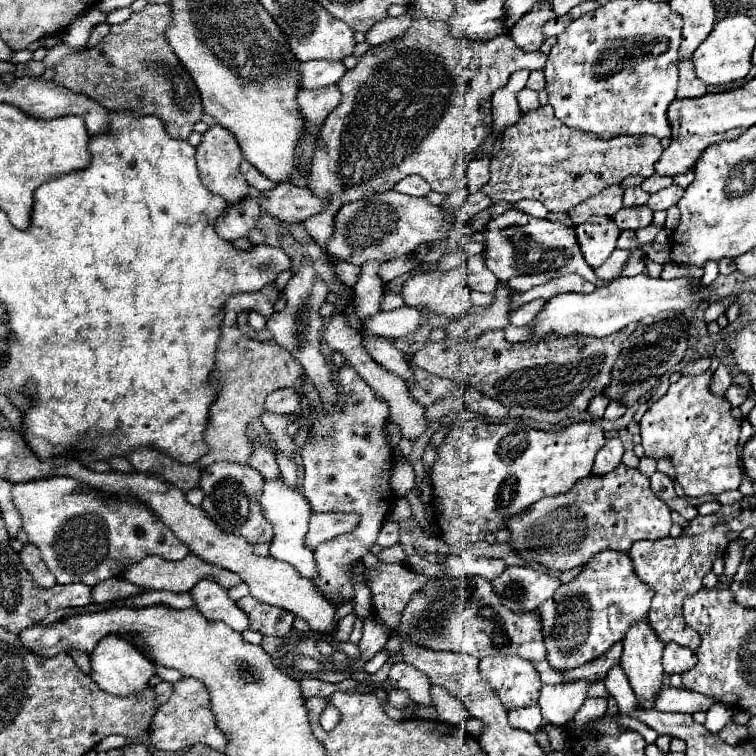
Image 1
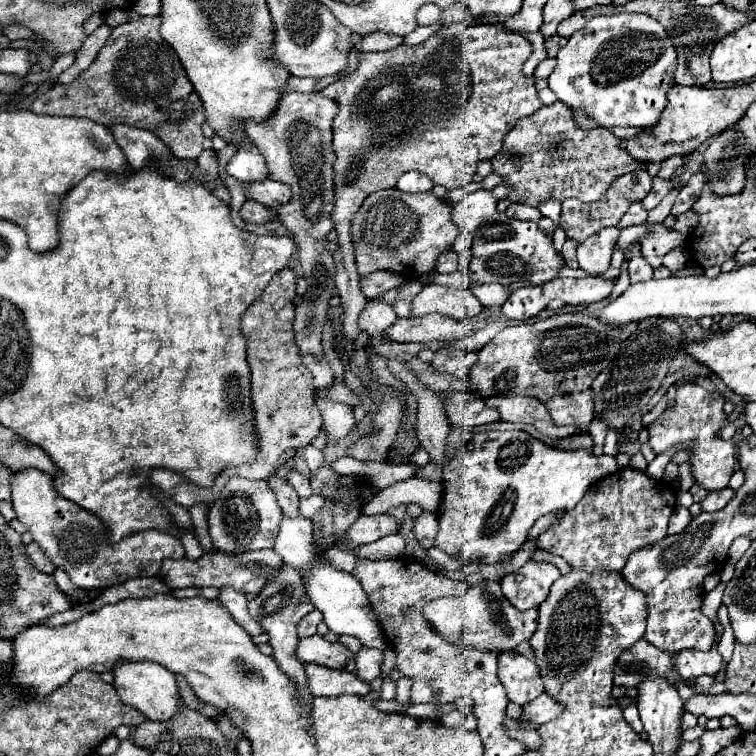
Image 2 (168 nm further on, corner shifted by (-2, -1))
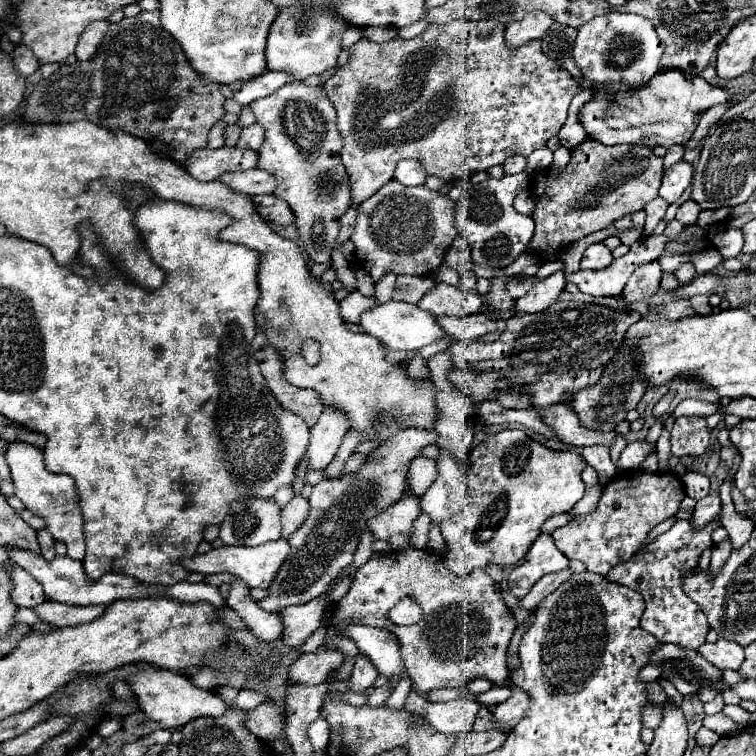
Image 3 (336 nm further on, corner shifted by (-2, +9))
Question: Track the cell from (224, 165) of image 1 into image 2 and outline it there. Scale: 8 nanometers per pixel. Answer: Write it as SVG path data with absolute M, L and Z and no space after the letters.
M247 199L241 209L239 209L239 215L247 221L247 223L267 223L271 221L271 211L267 207L263 207L261 203L253 201L253 199Z

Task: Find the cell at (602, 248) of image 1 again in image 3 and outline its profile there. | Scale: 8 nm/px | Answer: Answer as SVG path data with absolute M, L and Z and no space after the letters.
M595 243L585 249L581 259L581 269L603 269L611 265L611 261L613 261L611 251L603 243Z

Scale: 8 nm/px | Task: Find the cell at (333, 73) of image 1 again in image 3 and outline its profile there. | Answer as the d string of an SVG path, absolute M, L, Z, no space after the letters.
M267 71L263 75L257 75L253 79L247 79L247 81L241 81L241 83L233 83L231 89L233 89L233 97L237 103L241 105L249 105L251 101L255 99L261 99L269 93L273 93L275 89L279 89L281 85L293 81L293 77L289 77L287 73L281 73L281 71Z

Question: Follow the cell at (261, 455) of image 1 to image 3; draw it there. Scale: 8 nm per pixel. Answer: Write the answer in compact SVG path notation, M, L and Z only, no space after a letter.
M295 495L287 503L287 507L281 511L281 521L283 521L281 537L289 539L301 527L301 523L307 519L307 515L309 515L309 503L307 503L307 499L303 499L301 495Z

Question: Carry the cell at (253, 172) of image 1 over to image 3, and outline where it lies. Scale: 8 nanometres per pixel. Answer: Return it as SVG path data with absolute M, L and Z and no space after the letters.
M253 123L253 125L241 129L241 137L239 137L237 147L257 151L257 149L261 147L261 143L263 143L263 127L261 127L261 125Z

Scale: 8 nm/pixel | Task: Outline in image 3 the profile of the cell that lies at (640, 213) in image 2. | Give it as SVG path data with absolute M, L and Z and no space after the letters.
M635 211L629 217L613 223L609 229L603 229L597 233L599 241L603 241L609 235L617 235L623 245L633 245L635 241L639 241L641 233L643 233L643 225L645 225L645 211Z

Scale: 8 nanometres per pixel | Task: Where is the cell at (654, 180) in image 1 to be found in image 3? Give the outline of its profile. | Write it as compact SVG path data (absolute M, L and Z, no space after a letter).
M661 197L649 201L645 205L645 213L647 213L647 221L645 221L645 235L651 235L657 227L657 223L665 217L665 211L667 211L667 201L663 201Z

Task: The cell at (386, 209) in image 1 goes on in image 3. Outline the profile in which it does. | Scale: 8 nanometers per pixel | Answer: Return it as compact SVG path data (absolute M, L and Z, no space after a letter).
M391 179L357 209L357 221L351 235L357 263L379 281L385 273L395 275L431 275L443 263L445 251L457 237L455 203L425 185L405 187Z

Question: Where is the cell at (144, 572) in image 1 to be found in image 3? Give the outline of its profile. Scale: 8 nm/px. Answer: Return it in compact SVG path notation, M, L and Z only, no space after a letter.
M277 539L277 541L263 543L259 547L219 547L219 549L211 549L205 555L195 555L195 557L189 557L189 559L183 559L183 565L187 565L189 571L197 571L197 573L203 573L203 575L231 573L231 575L241 577L249 587L269 589L277 571L285 563L289 551L291 551L289 543L285 539Z

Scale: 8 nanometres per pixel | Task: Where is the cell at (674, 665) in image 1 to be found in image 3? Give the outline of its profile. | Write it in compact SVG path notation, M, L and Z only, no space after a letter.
M717 639L715 643L703 643L699 647L699 653L703 657L707 657L707 661L711 661L715 667L733 669L733 671L739 669L739 665L743 663L743 657L745 657L743 647L735 645L733 641L727 641L727 639Z

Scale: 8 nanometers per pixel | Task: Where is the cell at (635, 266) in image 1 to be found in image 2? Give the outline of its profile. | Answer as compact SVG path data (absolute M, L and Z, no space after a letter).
M485 189L467 195L455 205L455 223L473 235L473 259L467 271L467 281L501 285L525 281L529 285L543 285L559 277L565 267L565 259L553 245L553 233L541 231L535 221L509 219L505 213L497 213L495 205L497 199L491 201L491 191Z

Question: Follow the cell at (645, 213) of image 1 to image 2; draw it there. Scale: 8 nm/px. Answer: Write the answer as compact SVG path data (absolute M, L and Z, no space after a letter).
M643 223L643 225L621 229L617 247L625 249L633 241L641 243L641 251L643 251L647 263L657 269L657 267L661 267L663 255L667 255L669 251L673 251L675 247L681 247L685 243L685 235L681 235L673 229L667 229L663 223L657 223L657 225Z

